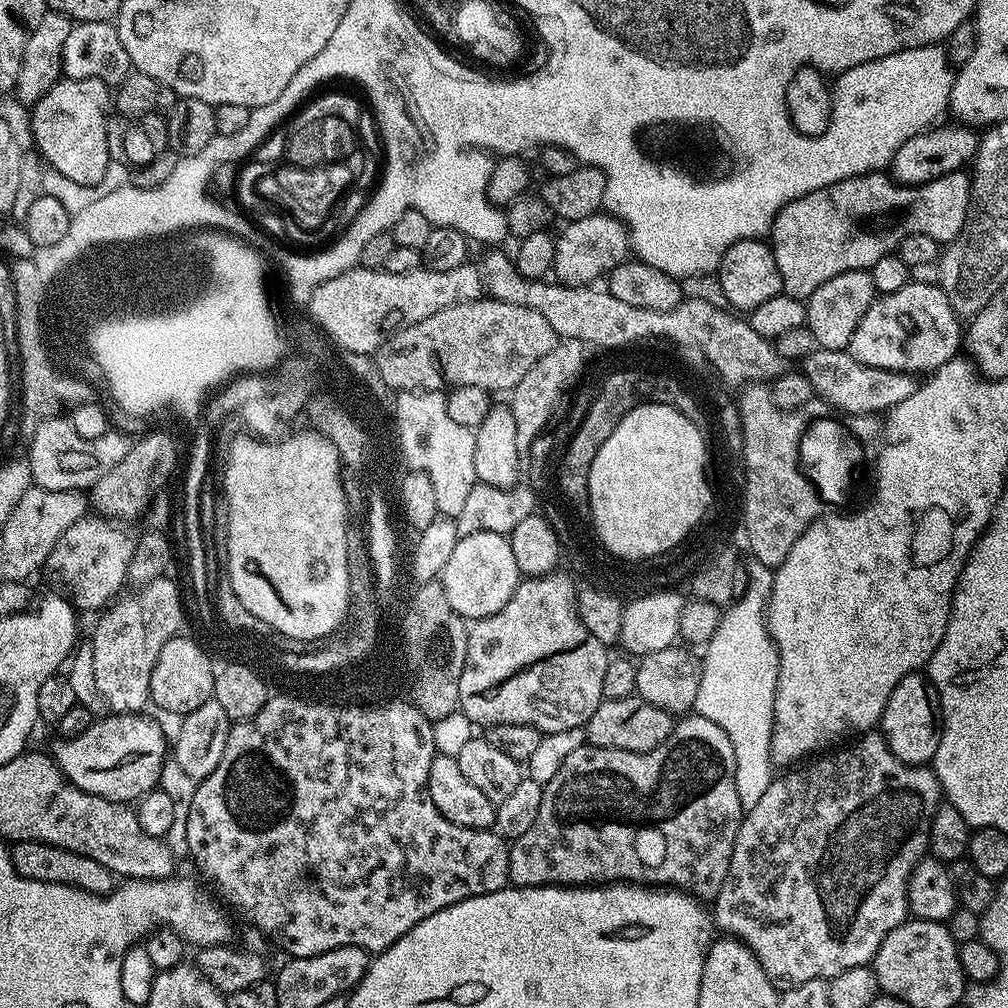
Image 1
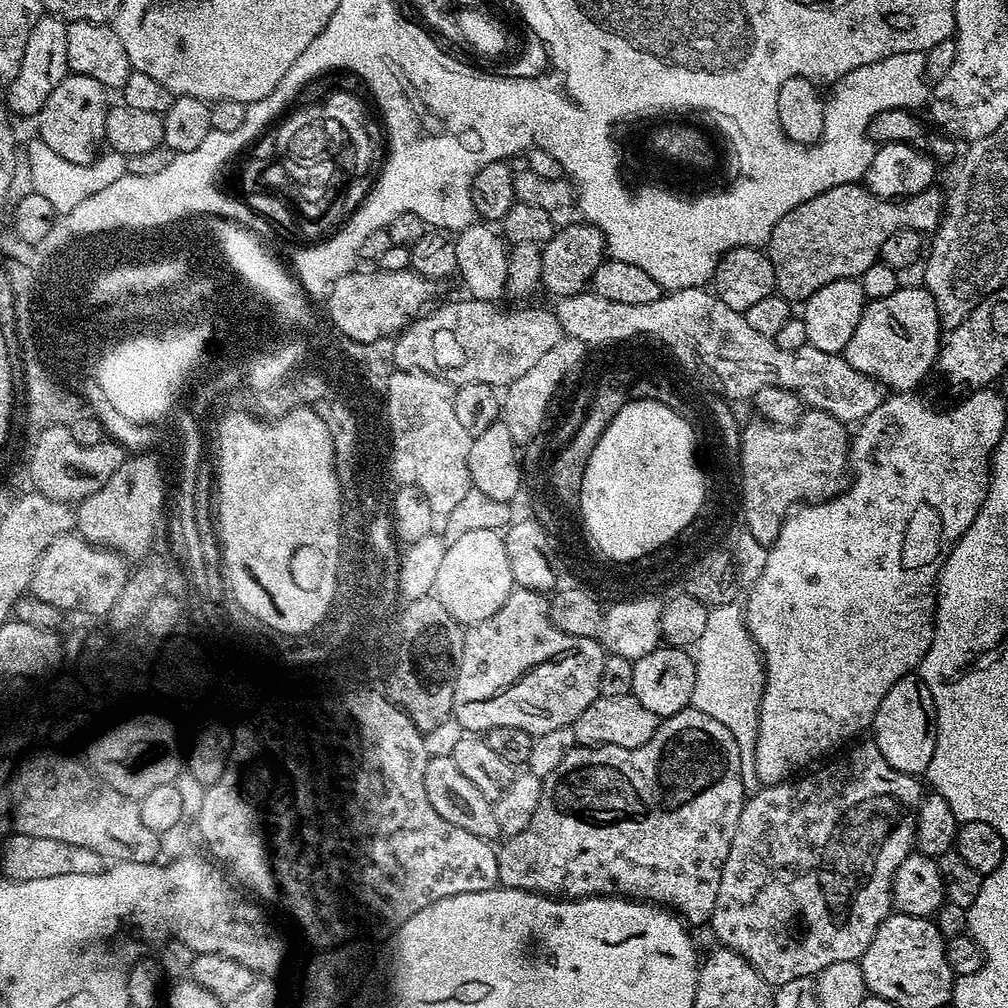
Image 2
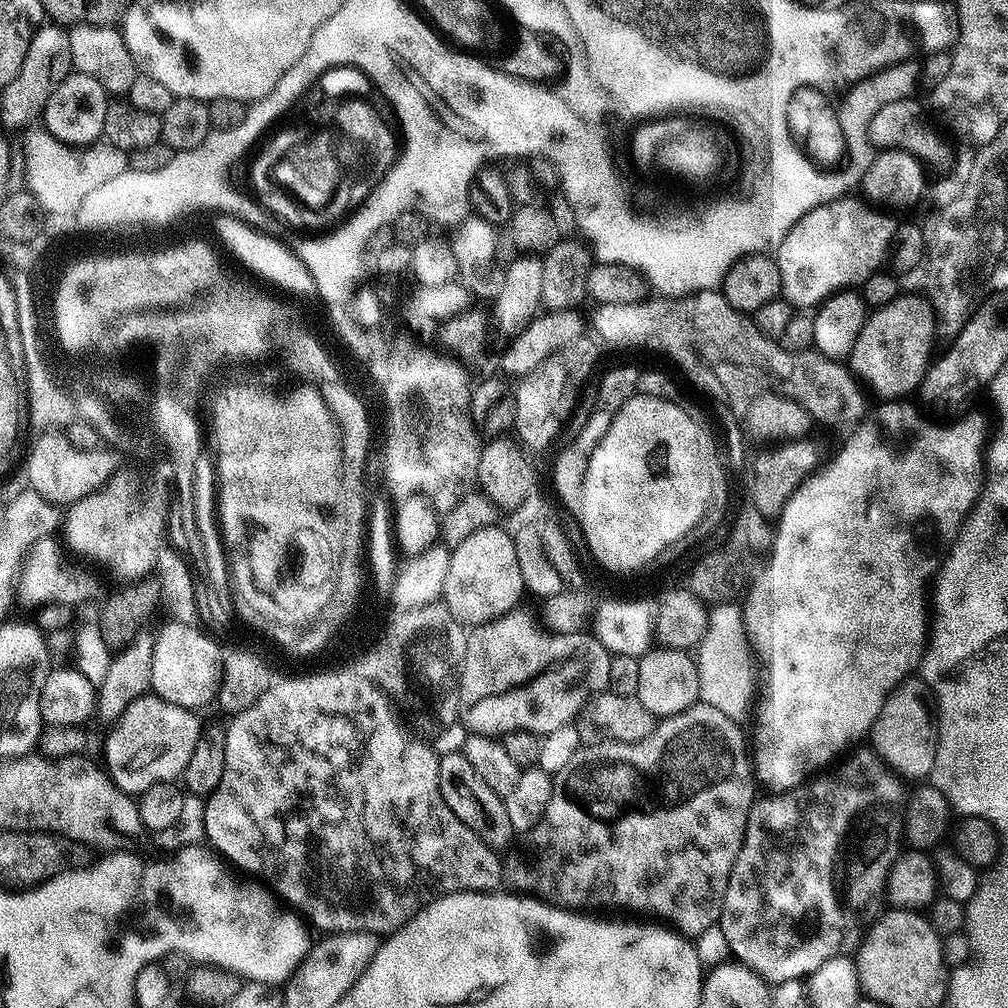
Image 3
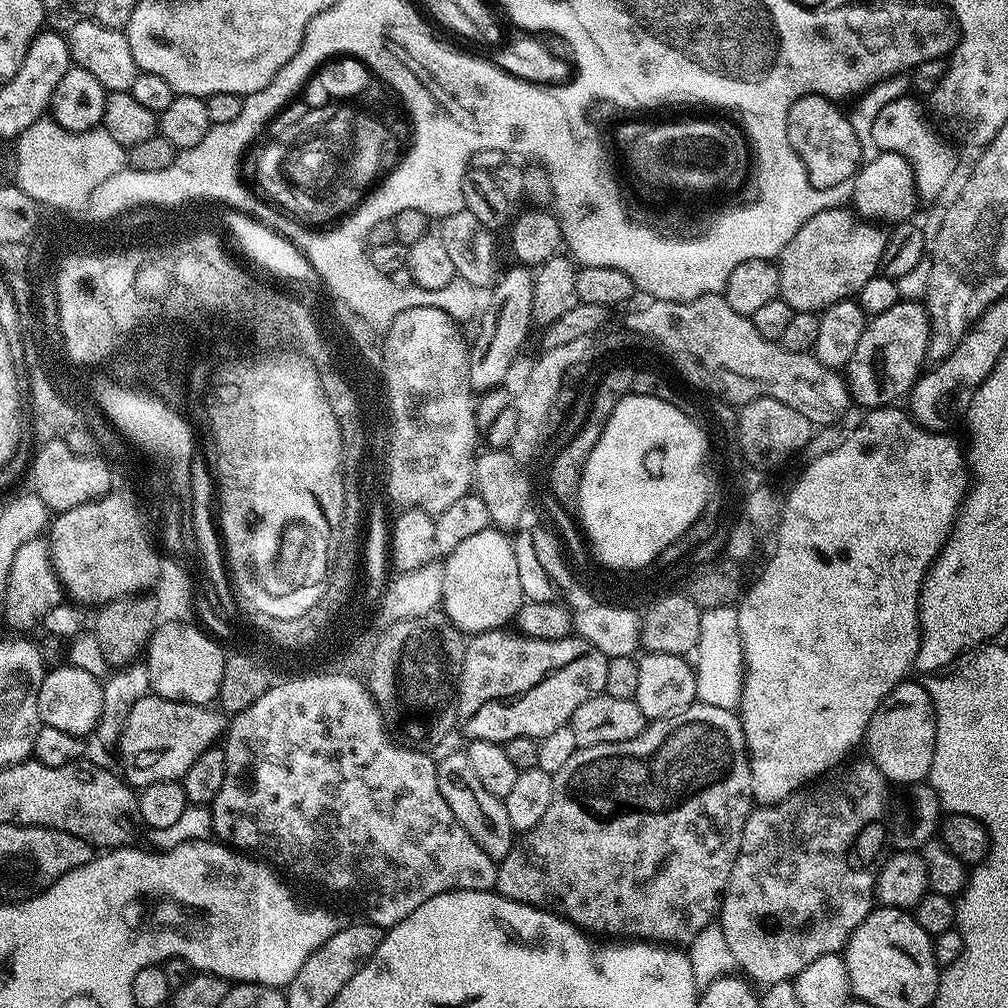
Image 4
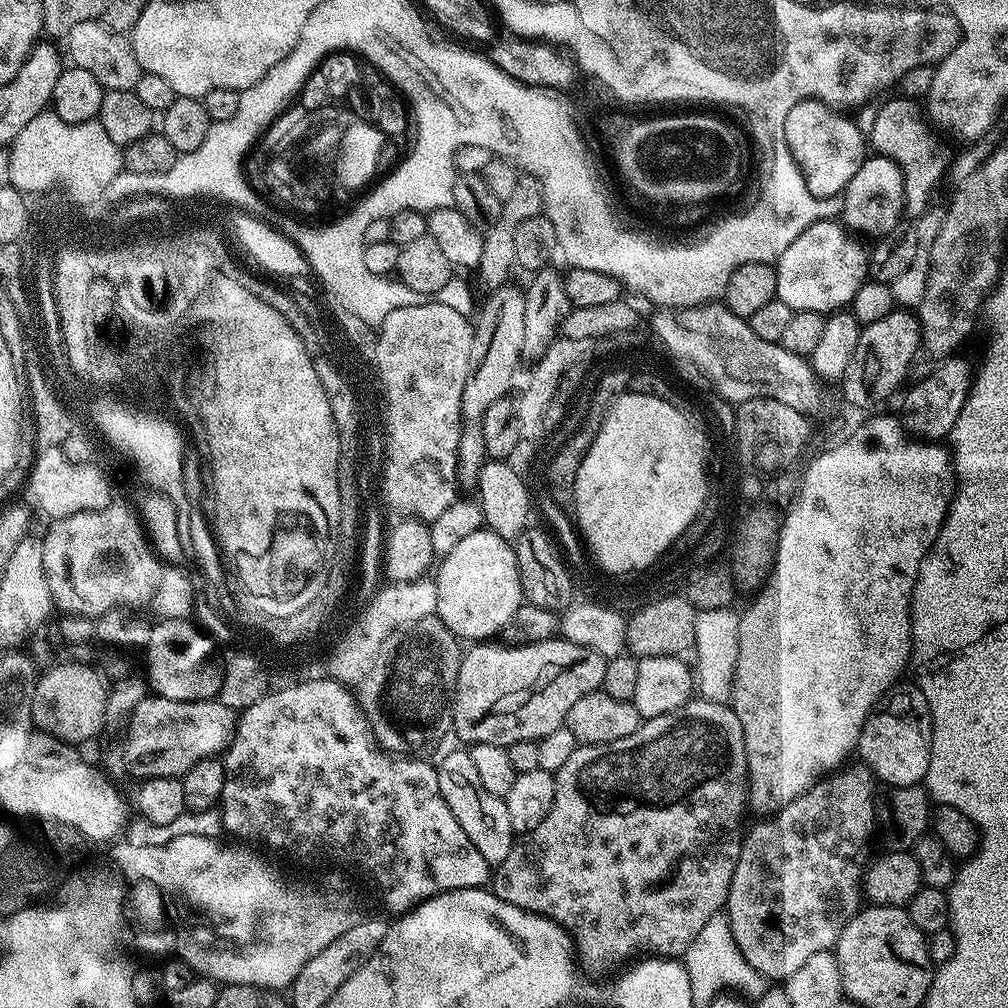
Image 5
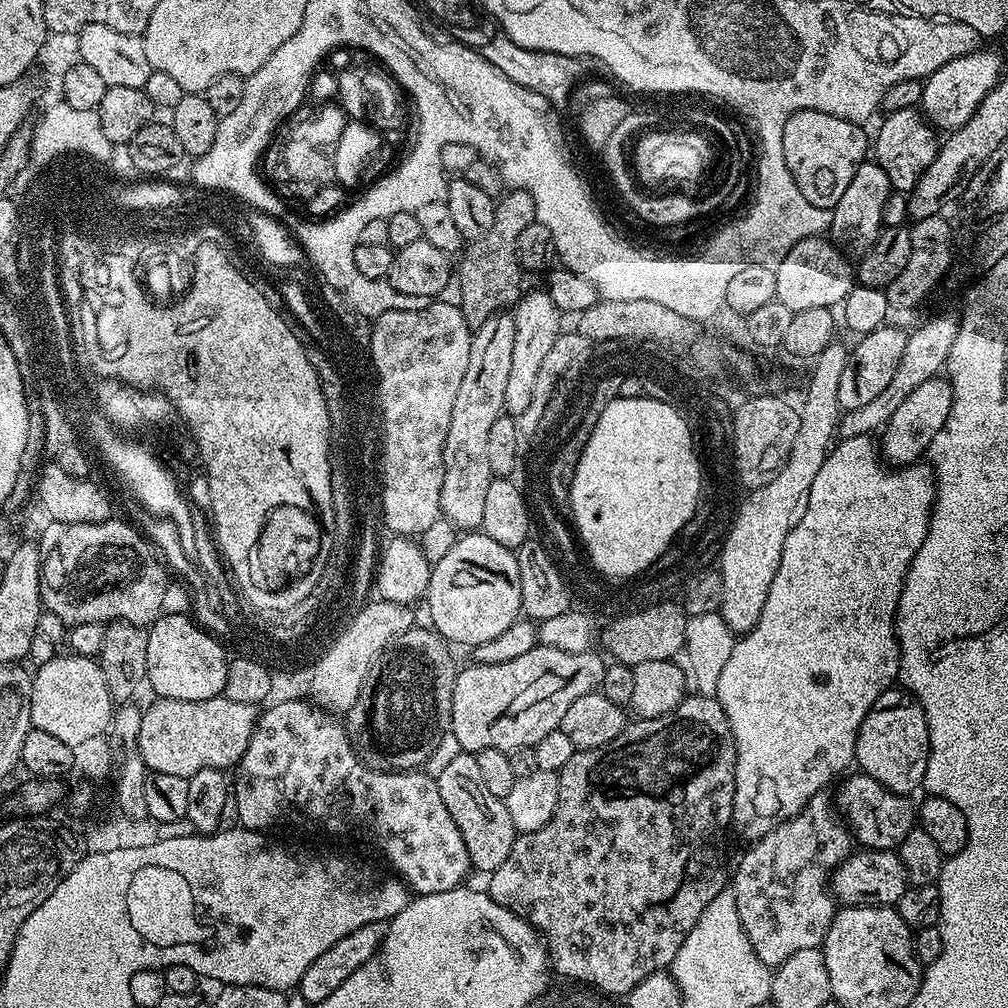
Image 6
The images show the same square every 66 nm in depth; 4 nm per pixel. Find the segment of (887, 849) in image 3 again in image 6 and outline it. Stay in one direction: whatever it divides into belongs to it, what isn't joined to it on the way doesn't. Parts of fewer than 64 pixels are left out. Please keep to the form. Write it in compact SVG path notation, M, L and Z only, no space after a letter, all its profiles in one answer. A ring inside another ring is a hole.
M824 790L817 792L809 798L799 814L782 822L749 848L752 849L741 858L736 872L734 868L734 891L738 916L742 918L750 946L754 946L758 958L763 964L775 966L786 963L791 956L798 954L798 950L820 948L830 922L838 911L837 901L830 891L830 877L837 866L854 851L854 837L848 831L833 797Z

